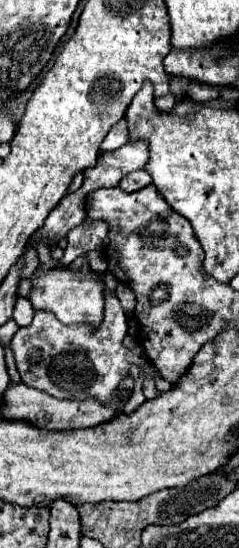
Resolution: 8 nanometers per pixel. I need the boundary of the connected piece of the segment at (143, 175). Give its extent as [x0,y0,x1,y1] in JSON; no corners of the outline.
[119,170,151,192]

